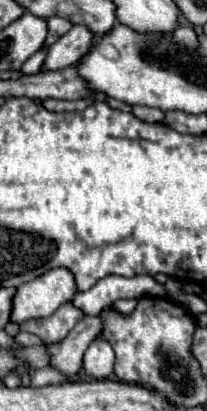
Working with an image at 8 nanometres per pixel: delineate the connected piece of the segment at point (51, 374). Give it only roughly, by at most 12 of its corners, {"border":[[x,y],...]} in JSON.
{"border":[[54,369],[30,373],[32,387],[60,385],[66,377]]}

